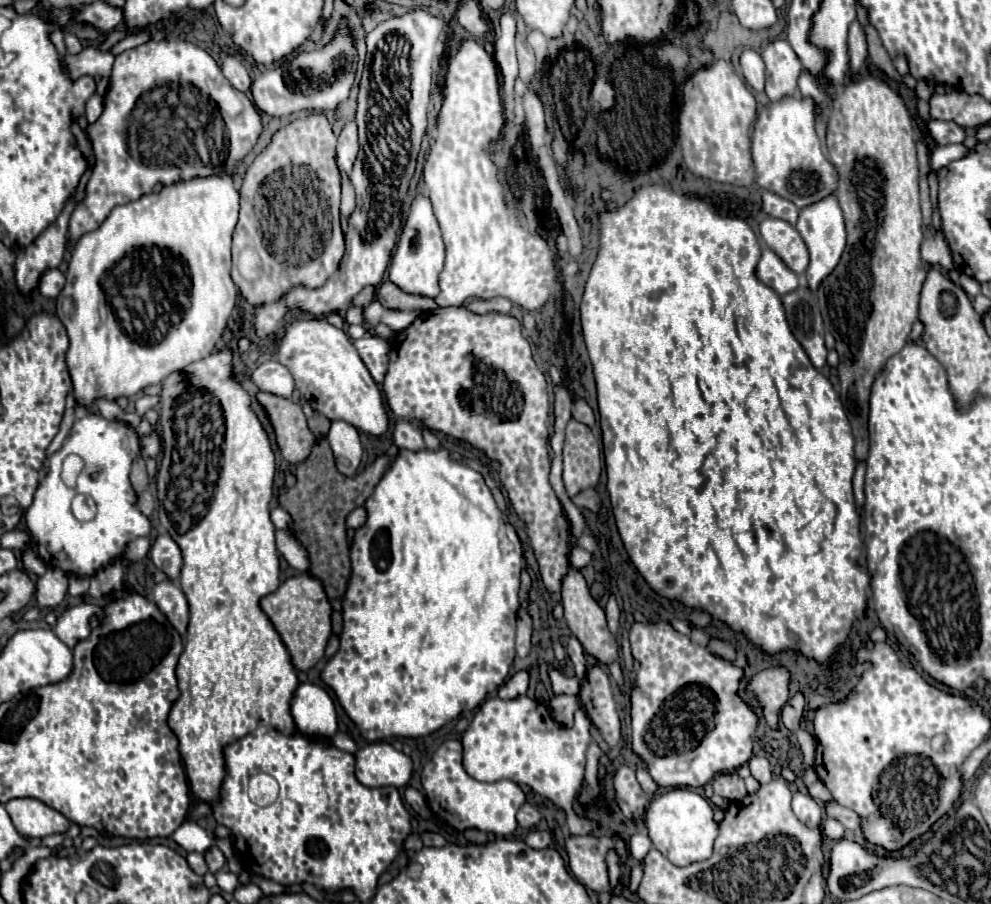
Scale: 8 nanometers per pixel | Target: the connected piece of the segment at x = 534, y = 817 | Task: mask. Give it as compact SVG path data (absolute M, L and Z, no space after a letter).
M524 802L522 806L520 806L520 810L518 810L518 814L516 814L516 820L518 820L518 824L522 826L522 828L534 828L538 822L540 822L540 812L532 806L532 804L528 804L528 802Z

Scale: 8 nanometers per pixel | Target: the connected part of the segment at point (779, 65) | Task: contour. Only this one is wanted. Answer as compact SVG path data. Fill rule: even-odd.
M774 40L762 50L766 64L766 96L770 102L796 94L802 62L786 40Z

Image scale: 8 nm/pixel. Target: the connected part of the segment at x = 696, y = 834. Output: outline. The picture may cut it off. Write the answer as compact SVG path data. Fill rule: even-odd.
M670 788L658 792L646 808L646 828L652 844L674 864L688 866L712 856L714 838L718 836L718 824L712 818L712 808L706 798L690 788Z

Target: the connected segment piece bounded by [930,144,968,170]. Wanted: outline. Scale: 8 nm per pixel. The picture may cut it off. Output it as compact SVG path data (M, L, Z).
M952 144L952 146L942 146L942 148L936 148L930 156L930 166L932 170L938 170L942 166L946 166L950 160L958 160L966 154L968 150L962 146L962 144Z

